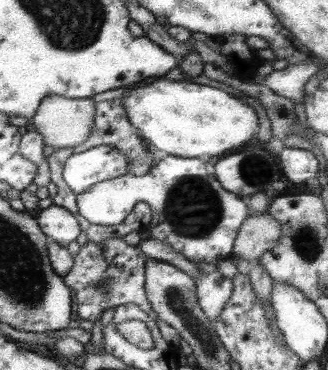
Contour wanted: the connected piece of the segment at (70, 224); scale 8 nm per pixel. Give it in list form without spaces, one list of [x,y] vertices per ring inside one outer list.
[[[52,206],[44,210],[38,218],[42,232],[56,244],[68,246],[78,240],[78,236],[84,232],[80,226],[80,220],[62,206]]]

